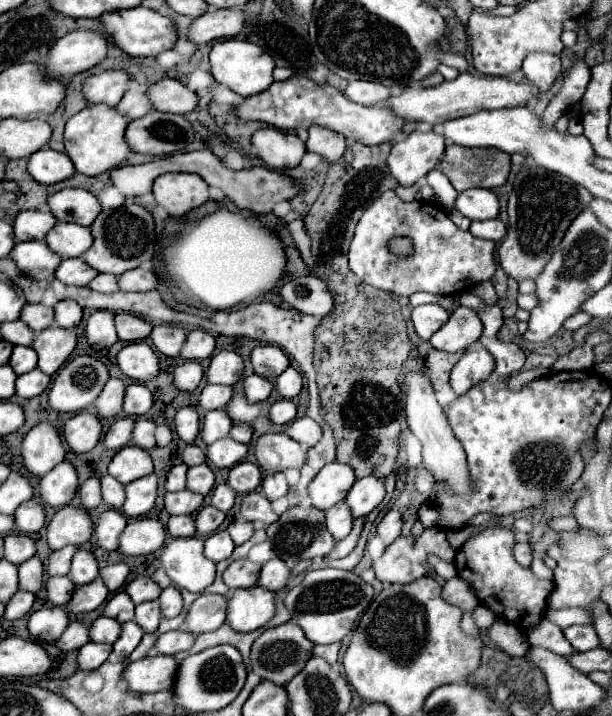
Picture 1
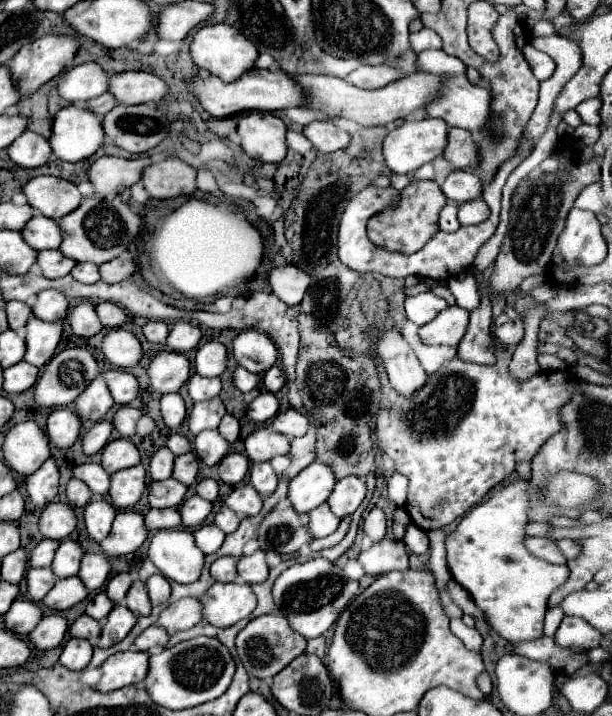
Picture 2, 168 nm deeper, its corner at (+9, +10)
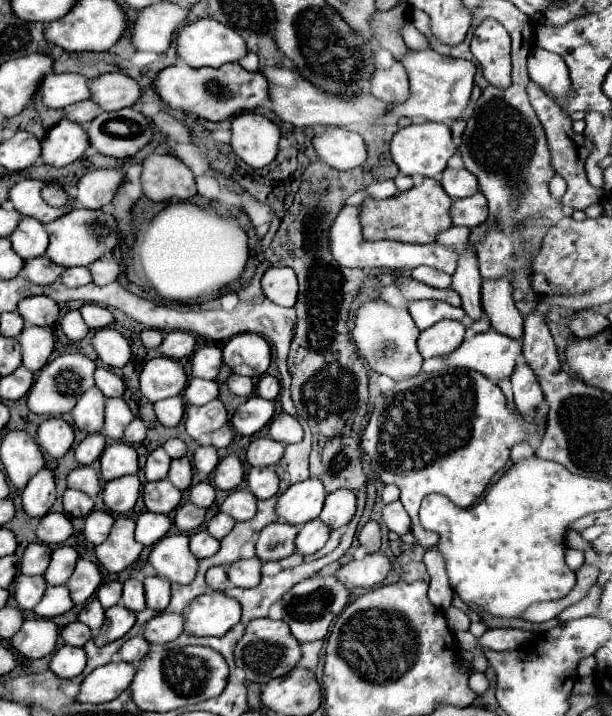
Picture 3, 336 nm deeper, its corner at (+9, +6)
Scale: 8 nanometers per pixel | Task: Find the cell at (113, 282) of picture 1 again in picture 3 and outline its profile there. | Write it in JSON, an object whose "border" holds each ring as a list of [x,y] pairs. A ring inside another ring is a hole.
{"border":[[[71,267],[59,277],[59,281],[67,287],[83,287],[83,285],[89,285],[93,277],[87,267]]]}

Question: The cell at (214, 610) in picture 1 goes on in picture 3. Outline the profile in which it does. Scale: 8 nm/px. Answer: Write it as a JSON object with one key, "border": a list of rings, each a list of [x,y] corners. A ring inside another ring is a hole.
{"border":[[[161,613],[143,627],[143,637],[151,643],[175,641],[185,627],[185,617],[179,613]]]}

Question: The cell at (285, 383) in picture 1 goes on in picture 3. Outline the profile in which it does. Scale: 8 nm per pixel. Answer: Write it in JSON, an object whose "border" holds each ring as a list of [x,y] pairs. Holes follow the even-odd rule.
{"border":[[[263,375],[259,385],[257,385],[257,395],[263,399],[275,399],[279,395],[279,381],[271,375]]]}

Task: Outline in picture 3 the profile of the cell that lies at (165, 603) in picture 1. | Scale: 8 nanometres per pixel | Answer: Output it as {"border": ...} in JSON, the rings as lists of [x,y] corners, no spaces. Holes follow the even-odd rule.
{"border":[[[147,577],[145,579],[145,599],[147,607],[153,611],[163,611],[169,605],[171,585],[161,577]]]}

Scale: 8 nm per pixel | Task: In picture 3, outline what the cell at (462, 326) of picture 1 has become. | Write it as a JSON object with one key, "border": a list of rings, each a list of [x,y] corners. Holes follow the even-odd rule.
{"border":[[[443,319],[433,327],[421,331],[417,345],[423,359],[453,353],[463,343],[465,331],[467,327],[461,321],[453,321],[453,319]]]}

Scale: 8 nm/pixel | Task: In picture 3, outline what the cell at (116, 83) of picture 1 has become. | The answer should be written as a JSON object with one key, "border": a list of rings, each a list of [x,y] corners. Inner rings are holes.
{"border":[[[51,73],[41,81],[43,103],[53,109],[63,109],[77,101],[91,99],[91,79],[81,73]]]}

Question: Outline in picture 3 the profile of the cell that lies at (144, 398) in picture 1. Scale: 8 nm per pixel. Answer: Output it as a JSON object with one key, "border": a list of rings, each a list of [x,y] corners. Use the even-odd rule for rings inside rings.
{"border":[[[97,369],[95,371],[95,385],[103,391],[105,397],[123,397],[125,383],[121,377],[111,373],[109,369]]]}

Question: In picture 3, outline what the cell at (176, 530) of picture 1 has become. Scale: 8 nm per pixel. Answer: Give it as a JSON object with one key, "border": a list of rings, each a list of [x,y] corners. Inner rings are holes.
{"border":[[[141,513],[137,517],[137,529],[135,529],[135,539],[143,545],[153,545],[157,543],[161,537],[167,535],[167,531],[171,529],[173,521],[169,519],[169,515],[157,515],[157,513]]]}

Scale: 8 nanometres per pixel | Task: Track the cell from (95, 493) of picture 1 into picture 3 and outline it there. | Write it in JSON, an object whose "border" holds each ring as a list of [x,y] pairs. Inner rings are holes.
{"border":[[[67,489],[63,495],[63,509],[71,517],[85,517],[93,509],[93,499],[77,489]]]}

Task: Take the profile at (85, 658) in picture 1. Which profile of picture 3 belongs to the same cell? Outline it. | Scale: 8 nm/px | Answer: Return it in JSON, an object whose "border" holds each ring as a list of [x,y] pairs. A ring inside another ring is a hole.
{"border":[[[63,645],[63,647],[53,655],[53,661],[51,661],[49,669],[51,669],[57,677],[71,679],[71,677],[77,677],[77,675],[83,673],[85,663],[87,663],[87,653],[85,653],[85,649],[71,647],[71,645]]]}

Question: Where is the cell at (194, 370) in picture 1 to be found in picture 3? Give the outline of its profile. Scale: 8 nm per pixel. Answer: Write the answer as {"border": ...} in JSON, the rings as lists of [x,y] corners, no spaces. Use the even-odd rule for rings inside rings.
{"border":[[[169,357],[151,359],[141,371],[141,393],[153,403],[179,395],[185,383],[187,375],[183,365]]]}

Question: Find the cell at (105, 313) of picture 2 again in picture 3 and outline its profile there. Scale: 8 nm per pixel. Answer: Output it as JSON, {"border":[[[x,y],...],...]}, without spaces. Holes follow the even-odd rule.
{"border":[[[83,305],[79,311],[81,311],[85,323],[87,323],[91,329],[109,327],[109,325],[115,321],[113,315],[111,315],[111,311],[105,309],[105,307],[101,307],[101,305]]]}

